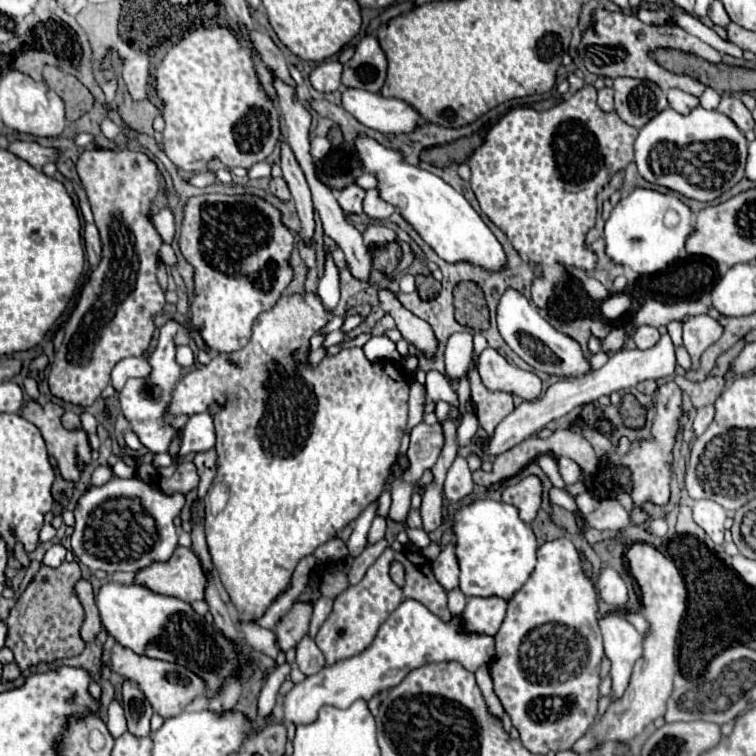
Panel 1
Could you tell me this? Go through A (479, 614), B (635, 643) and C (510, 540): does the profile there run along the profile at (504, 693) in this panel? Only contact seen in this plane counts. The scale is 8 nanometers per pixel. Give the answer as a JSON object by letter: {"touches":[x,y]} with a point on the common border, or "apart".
{"A":{"touches":[502,619]},"B":{"touches":[601,635]},"C":{"touches":[529,576]}}

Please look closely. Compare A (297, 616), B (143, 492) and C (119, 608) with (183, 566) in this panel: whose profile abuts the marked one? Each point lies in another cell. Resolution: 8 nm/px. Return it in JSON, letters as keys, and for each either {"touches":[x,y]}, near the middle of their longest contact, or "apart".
{"A":"apart","B":{"touches":[156,561]},"C":{"touches":[162,594]}}

